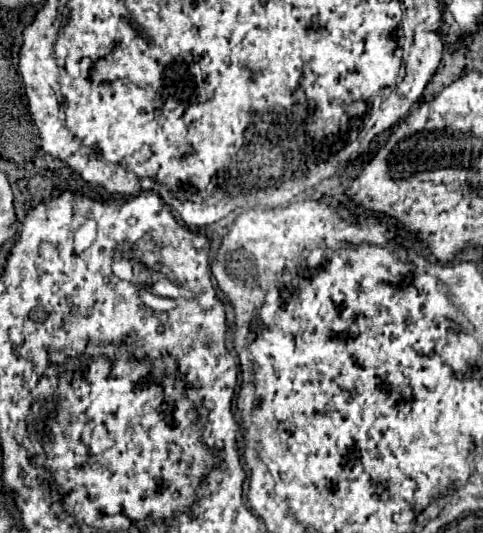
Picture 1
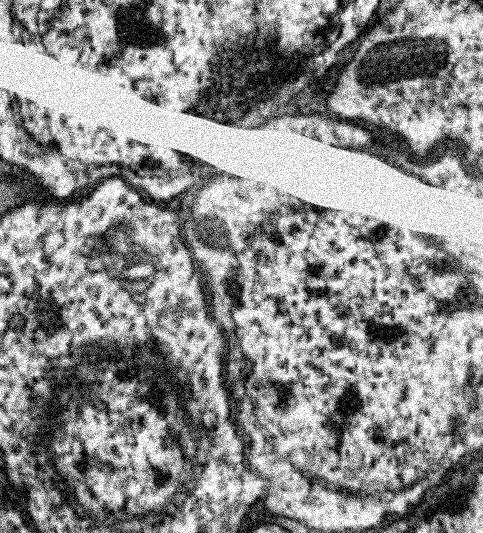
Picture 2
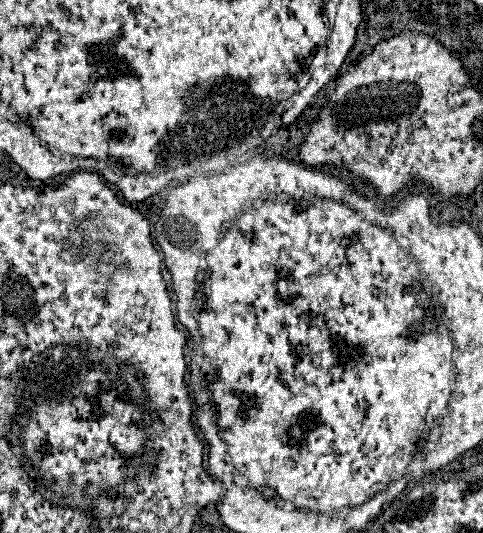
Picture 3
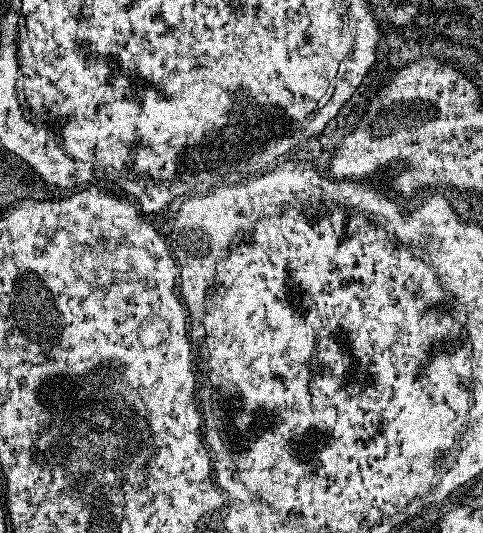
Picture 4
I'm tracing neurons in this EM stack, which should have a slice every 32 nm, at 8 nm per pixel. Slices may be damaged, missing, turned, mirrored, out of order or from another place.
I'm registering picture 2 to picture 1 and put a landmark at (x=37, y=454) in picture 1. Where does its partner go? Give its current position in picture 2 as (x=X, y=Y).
(x=35, y=456)

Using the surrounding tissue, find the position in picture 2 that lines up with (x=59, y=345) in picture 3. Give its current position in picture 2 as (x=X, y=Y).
(x=91, y=358)

